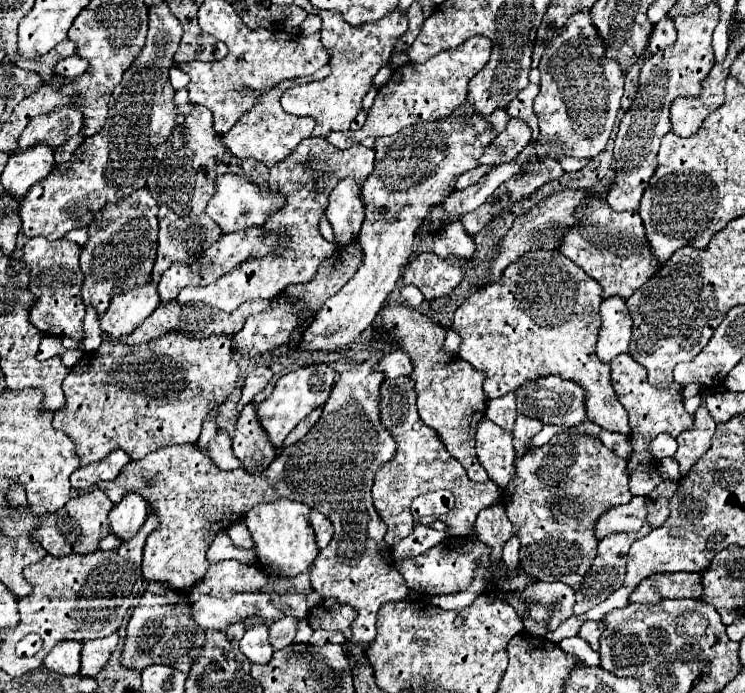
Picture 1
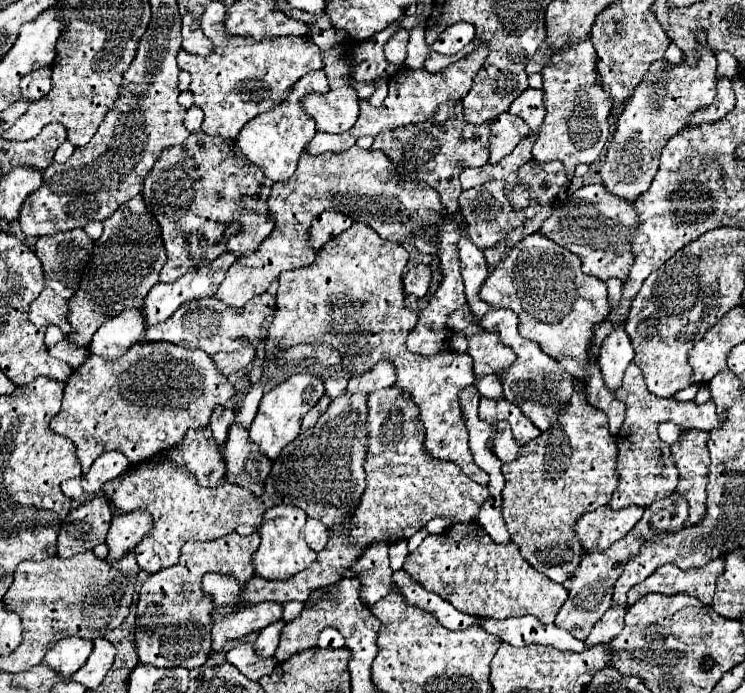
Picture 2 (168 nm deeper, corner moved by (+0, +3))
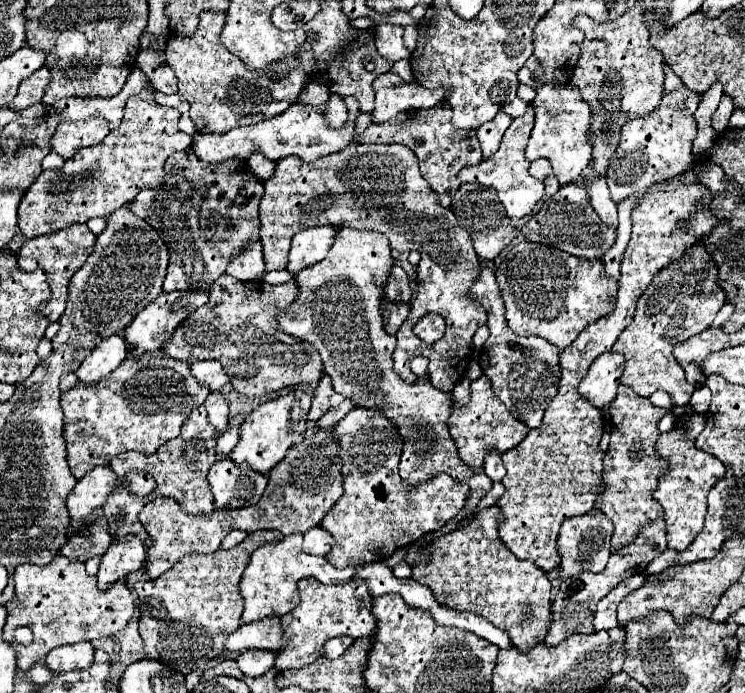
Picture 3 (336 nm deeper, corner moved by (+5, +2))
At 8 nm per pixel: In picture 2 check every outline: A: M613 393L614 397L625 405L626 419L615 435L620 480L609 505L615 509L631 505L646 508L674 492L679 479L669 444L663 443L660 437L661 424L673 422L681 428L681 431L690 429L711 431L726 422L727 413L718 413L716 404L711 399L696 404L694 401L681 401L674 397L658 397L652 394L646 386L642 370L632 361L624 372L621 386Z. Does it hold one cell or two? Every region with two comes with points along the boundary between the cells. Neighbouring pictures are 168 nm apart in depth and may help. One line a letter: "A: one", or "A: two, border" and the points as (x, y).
A: one

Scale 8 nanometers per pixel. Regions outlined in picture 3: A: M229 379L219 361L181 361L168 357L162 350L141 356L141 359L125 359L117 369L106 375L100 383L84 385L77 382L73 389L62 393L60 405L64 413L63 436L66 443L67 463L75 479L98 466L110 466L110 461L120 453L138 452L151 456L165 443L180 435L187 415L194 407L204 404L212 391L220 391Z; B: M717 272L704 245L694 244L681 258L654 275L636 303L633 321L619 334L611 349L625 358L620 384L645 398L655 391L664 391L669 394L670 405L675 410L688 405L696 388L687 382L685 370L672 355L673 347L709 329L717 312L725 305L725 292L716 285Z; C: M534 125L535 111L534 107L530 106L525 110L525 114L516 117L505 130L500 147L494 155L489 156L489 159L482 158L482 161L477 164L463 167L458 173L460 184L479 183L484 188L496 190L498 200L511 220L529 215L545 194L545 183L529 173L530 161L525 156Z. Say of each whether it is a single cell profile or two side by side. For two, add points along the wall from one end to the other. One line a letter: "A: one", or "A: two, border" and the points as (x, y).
A: two, border (190, 362), (190, 374), (200, 384), (205, 386), (209, 392)
B: one
C: one

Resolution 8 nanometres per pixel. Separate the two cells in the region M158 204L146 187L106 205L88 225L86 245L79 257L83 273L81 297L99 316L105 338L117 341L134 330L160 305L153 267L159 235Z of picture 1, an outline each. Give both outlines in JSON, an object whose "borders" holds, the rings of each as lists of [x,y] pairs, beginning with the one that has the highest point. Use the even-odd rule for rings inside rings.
{"borders":[[[[146,187],[137,189],[130,196],[120,201],[106,205],[97,213],[94,221],[88,225],[89,236],[86,245],[81,246],[79,257],[80,270],[83,273],[81,297],[86,306],[93,306],[99,317],[106,314],[106,310],[115,295],[131,291],[141,285],[146,285],[154,279],[153,267],[157,255],[159,235],[158,204],[150,195]]],[[[151,279],[146,285],[131,289],[119,295],[115,295],[110,302],[110,306],[106,310],[106,314],[99,317],[102,332],[105,333],[105,338],[111,341],[117,341],[127,335],[134,333],[134,330],[140,325],[150,314],[155,311],[160,305],[160,299],[157,291],[156,279]]]]}

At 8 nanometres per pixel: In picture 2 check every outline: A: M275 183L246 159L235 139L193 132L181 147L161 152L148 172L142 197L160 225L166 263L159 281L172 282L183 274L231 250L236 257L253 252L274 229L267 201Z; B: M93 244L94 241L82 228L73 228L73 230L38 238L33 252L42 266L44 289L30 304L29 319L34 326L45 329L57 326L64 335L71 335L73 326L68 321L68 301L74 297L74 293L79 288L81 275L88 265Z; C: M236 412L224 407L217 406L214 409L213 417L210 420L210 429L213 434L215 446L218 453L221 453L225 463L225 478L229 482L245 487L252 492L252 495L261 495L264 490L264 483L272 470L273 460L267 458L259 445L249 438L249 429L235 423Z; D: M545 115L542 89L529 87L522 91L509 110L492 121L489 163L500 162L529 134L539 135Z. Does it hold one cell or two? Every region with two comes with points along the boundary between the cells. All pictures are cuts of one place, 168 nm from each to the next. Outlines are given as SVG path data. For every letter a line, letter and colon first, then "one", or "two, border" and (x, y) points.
A: two, border (268, 213), (243, 210), (238, 218), (239, 228), (227, 240), (227, 248)
B: one
C: two, border (234, 423), (229, 427), (221, 452)
D: two, border (507, 111), (520, 116), (532, 132)

